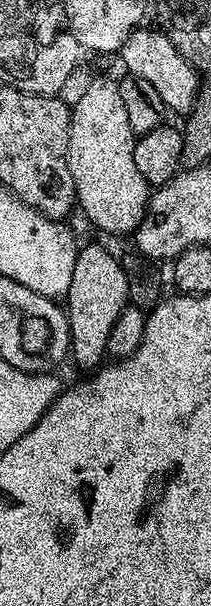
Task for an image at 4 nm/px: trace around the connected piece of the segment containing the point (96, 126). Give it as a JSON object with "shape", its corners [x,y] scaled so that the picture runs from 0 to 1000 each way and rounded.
{"shape":[[[445,129],[389,149],[389,157],[341,168],[332,183],[332,236],[322,257],[332,259],[332,282],[351,299],[351,323],[365,345],[464,380],[502,386],[630,388],[654,378],[664,363],[682,363],[692,340],[711,335],[720,310],[664,290],[645,279],[635,238],[645,223],[607,206],[607,183],[569,165],[569,145],[555,134],[521,129]]]}

